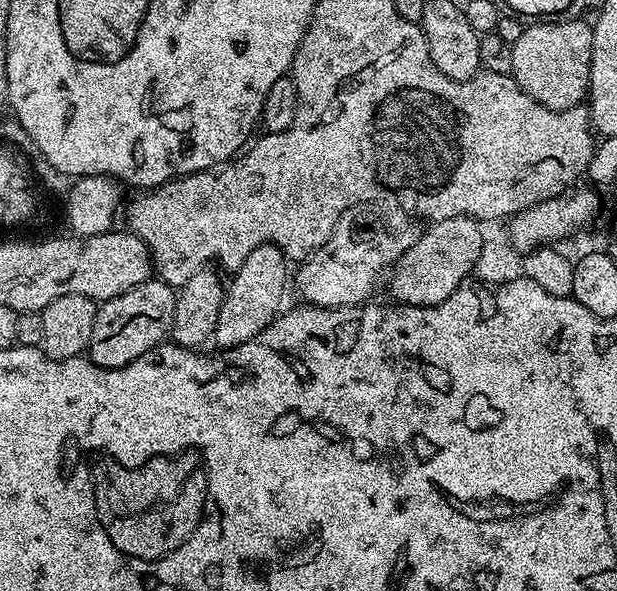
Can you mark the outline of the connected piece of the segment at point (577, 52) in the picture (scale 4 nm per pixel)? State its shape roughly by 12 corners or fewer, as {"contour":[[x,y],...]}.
{"contour":[[564,17],[511,44],[519,88],[554,111],[591,85],[593,27]]}

